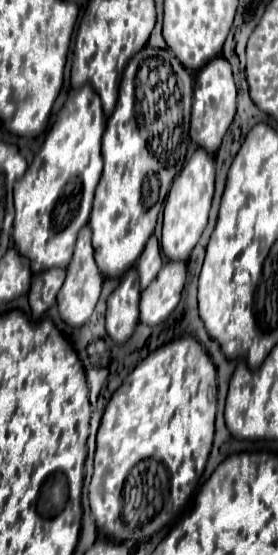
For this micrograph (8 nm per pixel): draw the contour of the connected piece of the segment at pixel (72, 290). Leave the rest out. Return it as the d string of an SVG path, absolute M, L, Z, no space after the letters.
M84 226L78 234L78 242L76 242L76 250L74 250L74 256L66 268L66 280L64 280L64 286L58 294L58 312L60 312L60 318L68 324L68 326L82 326L84 322L88 322L88 318L92 316L94 312L94 306L98 302L98 296L100 296L100 290L102 290L102 272L98 270L96 262L94 262L94 250L92 250L92 244L90 244L90 226Z

